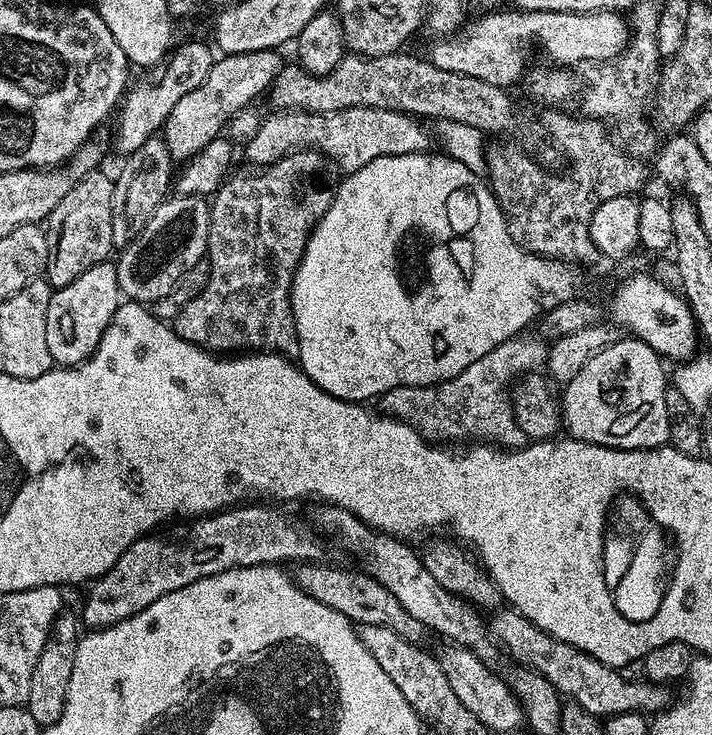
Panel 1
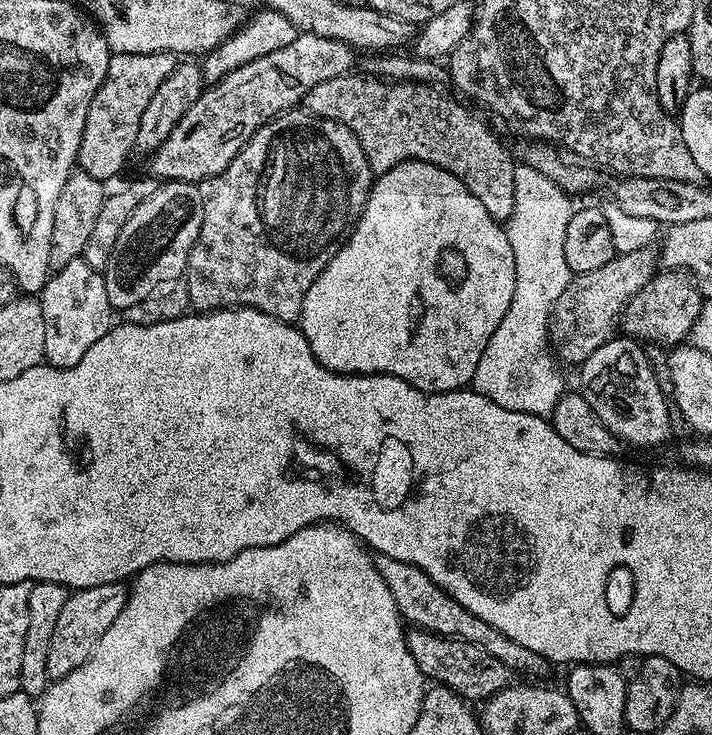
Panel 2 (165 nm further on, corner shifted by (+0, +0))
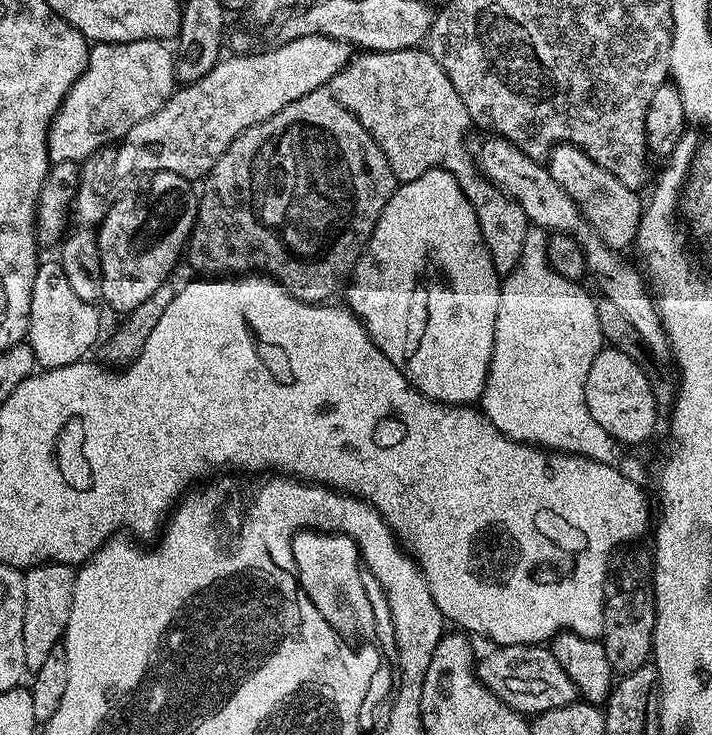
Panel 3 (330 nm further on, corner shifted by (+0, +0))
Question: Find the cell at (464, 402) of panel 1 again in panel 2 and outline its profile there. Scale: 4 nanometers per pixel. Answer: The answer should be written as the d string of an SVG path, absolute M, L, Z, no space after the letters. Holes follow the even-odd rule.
M647 247L634 250L634 254L618 254L613 260L606 262L606 266L598 266L598 270L573 275L566 290L562 290L562 298L554 302L552 321L548 324L549 337L553 341L560 340L559 359L565 365L582 365L586 358L590 358L590 354L594 354L594 350L598 350L598 346L613 339L620 314L630 302L630 298L634 298L634 294L638 294L642 286L649 284L657 271L657 253Z

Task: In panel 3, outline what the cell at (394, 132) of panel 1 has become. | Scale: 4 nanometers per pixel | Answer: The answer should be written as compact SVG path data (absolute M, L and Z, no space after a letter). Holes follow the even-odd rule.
M420 46L393 52L361 51L353 55L341 72L334 74L330 91L333 98L374 138L397 181L413 180L435 168L449 172L460 183L460 189L464 191L466 198L472 203L472 209L476 211L484 245L488 247L488 253L492 256L497 273L507 274L516 269L518 260L522 258L522 246L526 243L526 234L530 230L526 214L522 206L515 204L507 192L496 189L480 171L480 165L474 159L473 149L471 147L468 149L470 121L466 106L462 98L458 98L458 90L454 90L442 66L434 62L428 51Z

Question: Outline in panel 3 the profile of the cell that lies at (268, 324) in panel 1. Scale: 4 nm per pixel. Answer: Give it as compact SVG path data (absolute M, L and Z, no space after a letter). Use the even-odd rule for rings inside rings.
M327 87L314 90L278 110L266 122L255 124L247 128L234 142L230 142L228 149L218 158L218 162L209 170L208 175L203 177L202 185L198 192L196 206L196 225L192 227L192 233L188 235L186 245L186 260L193 268L193 273L204 278L224 278L229 274L252 274L262 270L263 275L271 276L294 298L298 298L307 304L322 304L333 299L336 291L345 287L346 281L351 277L356 263L368 247L368 239L372 237L374 226L378 218L384 214L384 207L390 197L395 194L398 187L396 176L390 170L382 150L374 142L371 134L361 126L348 110L336 101Z

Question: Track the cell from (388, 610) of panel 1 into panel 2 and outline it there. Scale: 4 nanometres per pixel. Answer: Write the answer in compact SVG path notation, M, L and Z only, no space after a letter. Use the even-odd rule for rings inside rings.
M413 627L411 631L407 633L408 649L410 654L414 654L414 662L418 662L418 670L429 681L445 684L469 702L483 702L508 687L508 668L502 666L502 662L498 662L494 654L482 650L482 646L450 636L439 636L424 628Z

